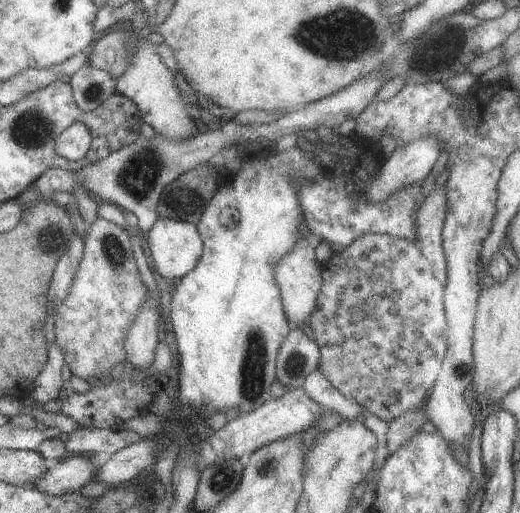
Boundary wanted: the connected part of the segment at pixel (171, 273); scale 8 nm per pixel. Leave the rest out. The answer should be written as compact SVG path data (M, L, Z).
M158 217L149 227L145 236L145 247L149 263L159 277L163 279L180 279L197 264L202 253L202 242L196 227L183 220Z

